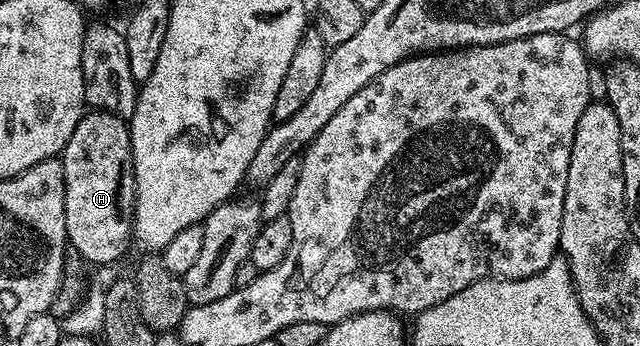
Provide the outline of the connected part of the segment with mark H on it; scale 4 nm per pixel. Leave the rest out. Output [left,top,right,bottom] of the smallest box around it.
[61,110,135,264]

